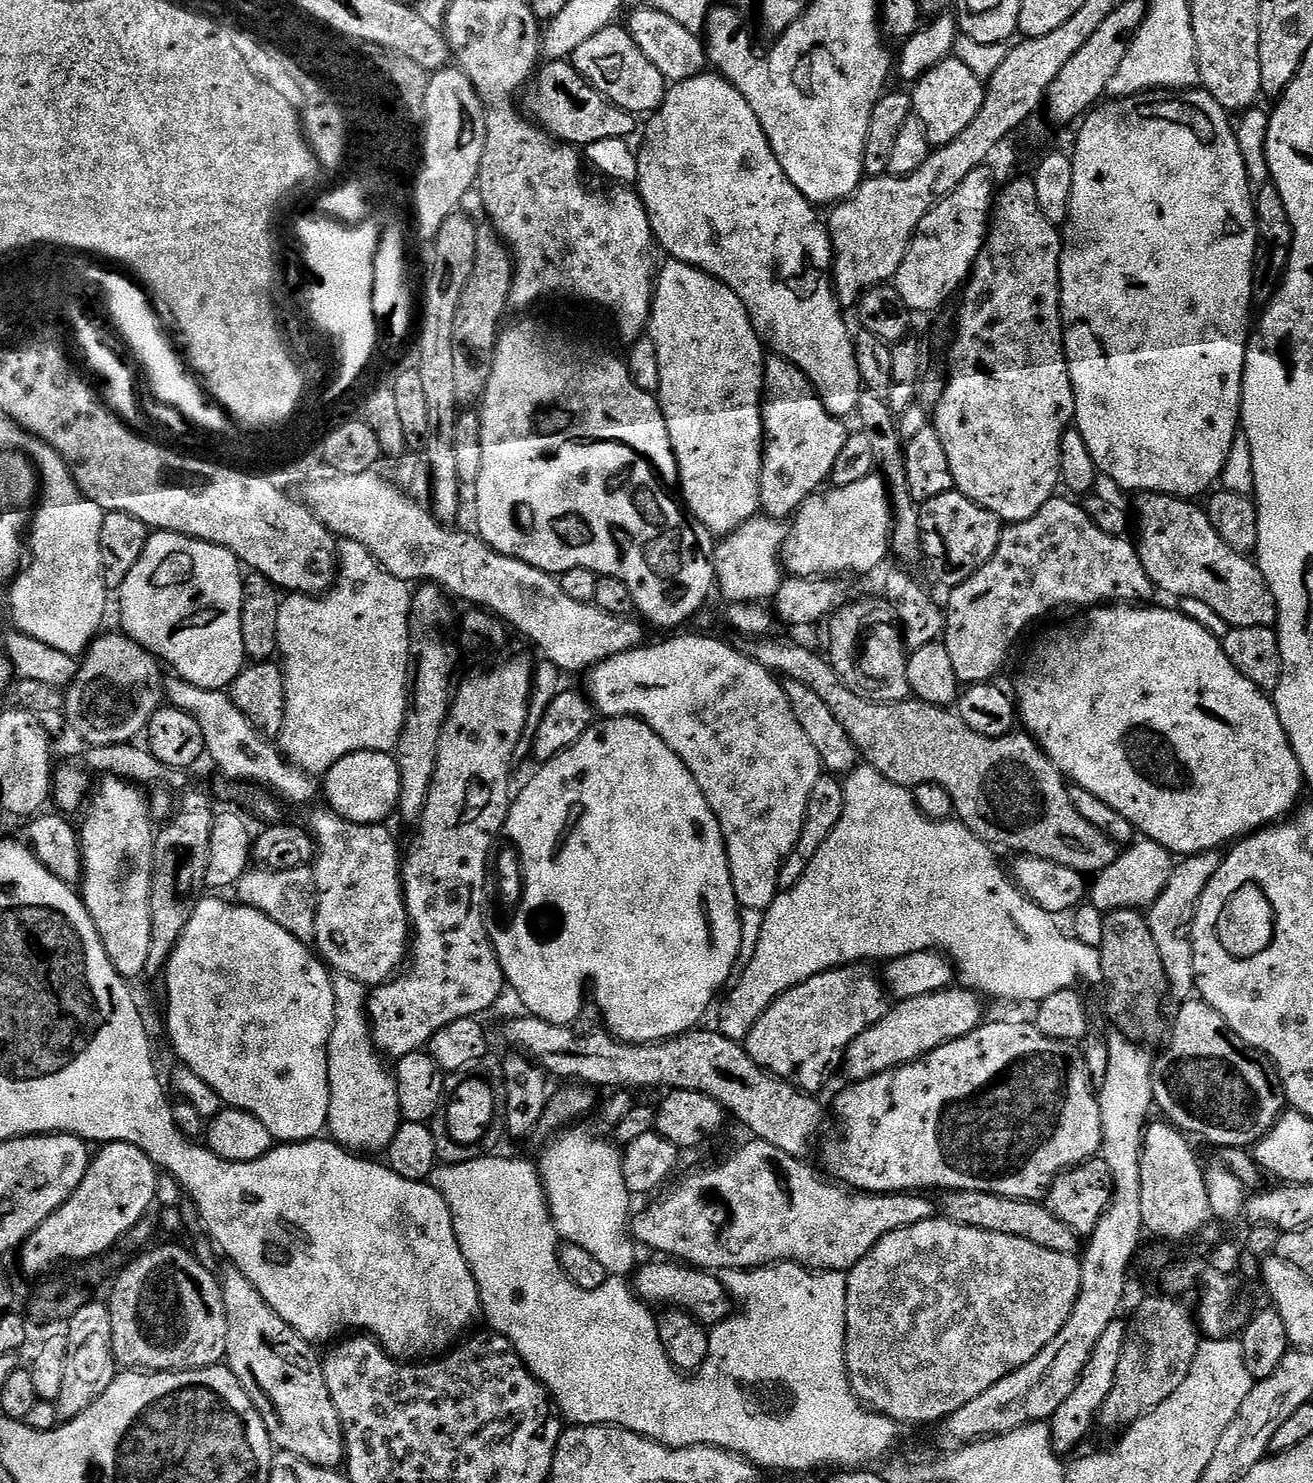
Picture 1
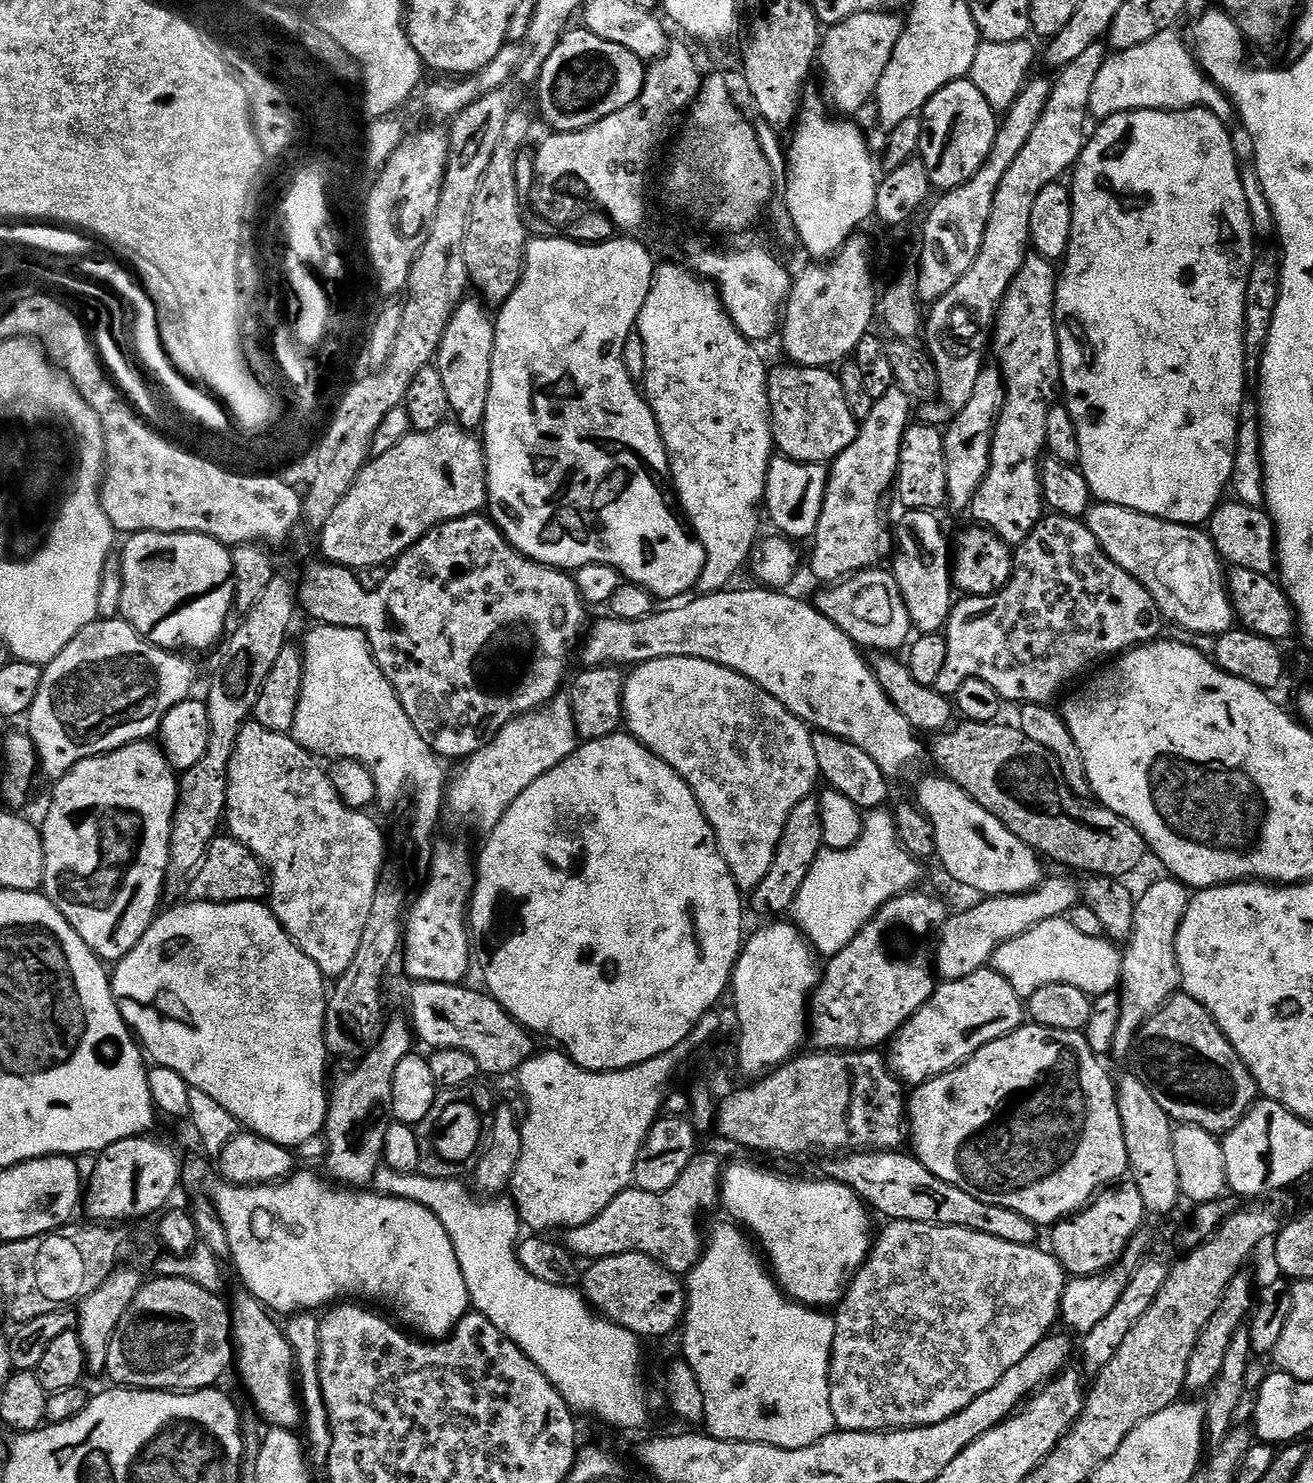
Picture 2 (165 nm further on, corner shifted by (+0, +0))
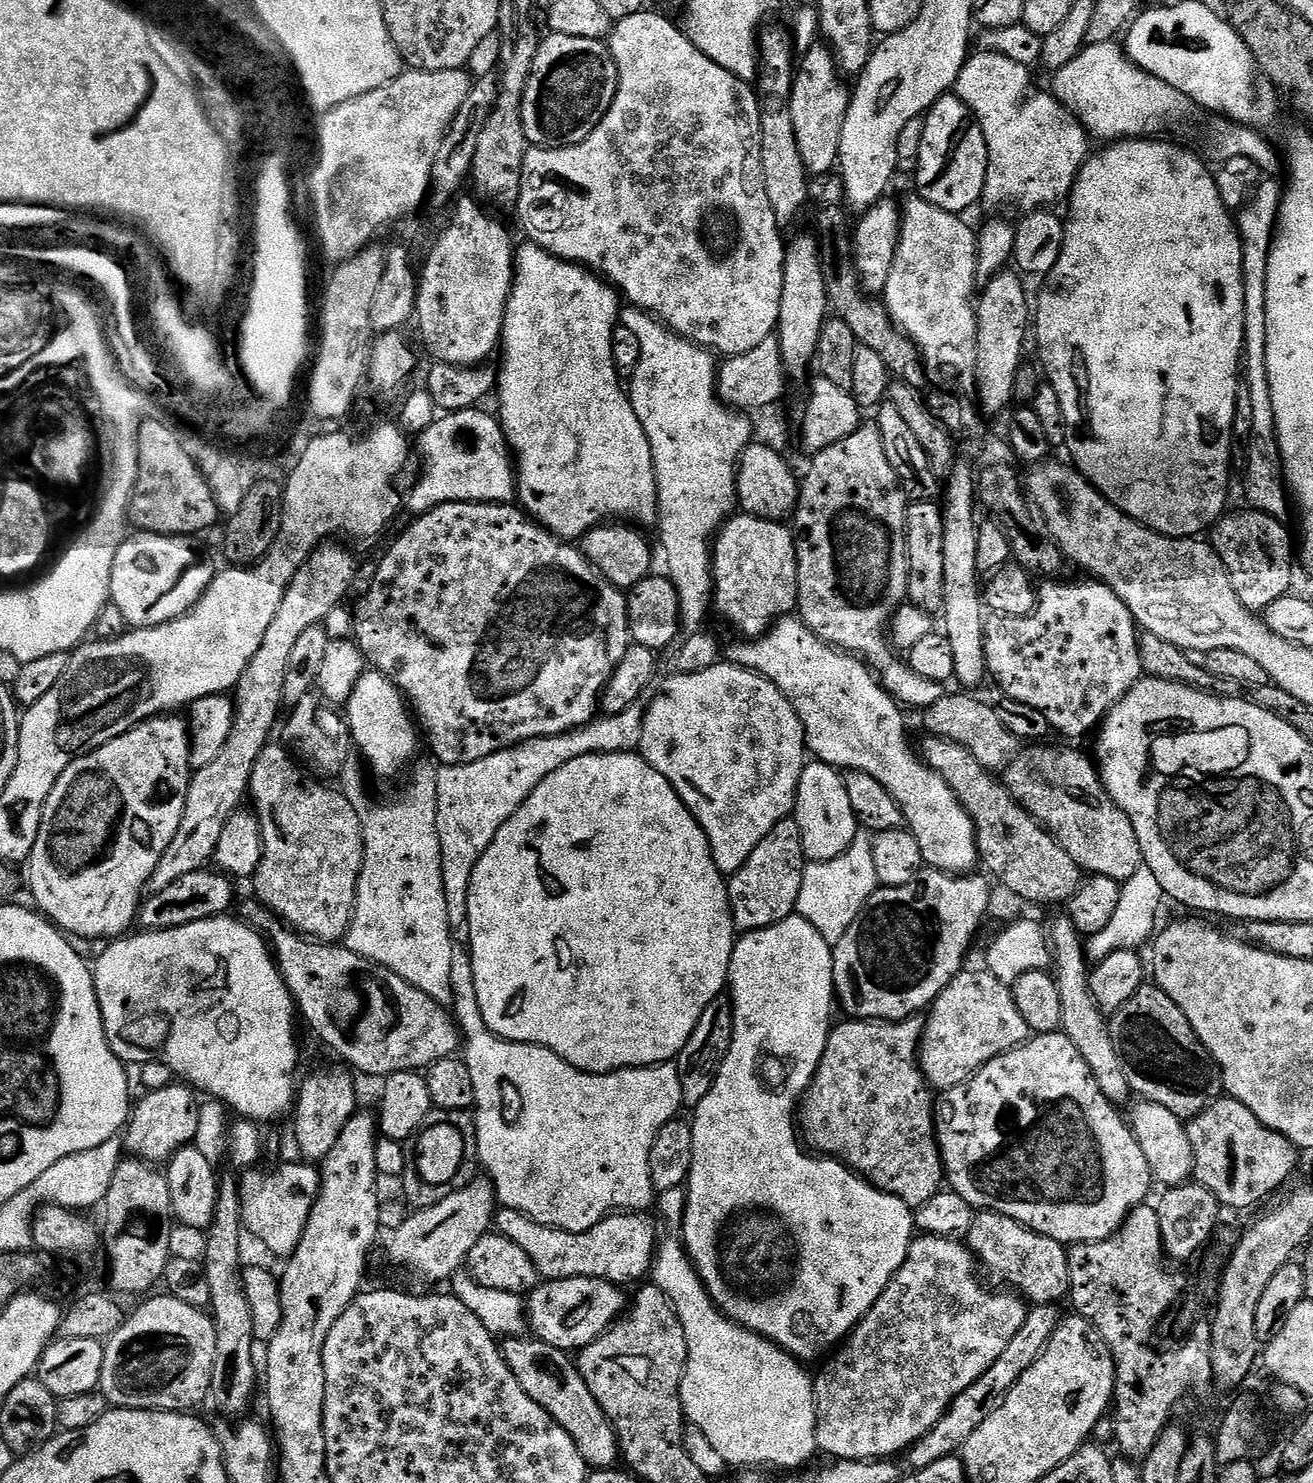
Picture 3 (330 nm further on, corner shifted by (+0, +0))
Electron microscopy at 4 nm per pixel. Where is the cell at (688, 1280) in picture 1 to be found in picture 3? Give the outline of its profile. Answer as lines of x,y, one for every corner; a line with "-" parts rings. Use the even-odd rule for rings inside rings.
598,1278
544,1280
527,1293
527,1327
532,1327
531,1335
543,1344
554,1346
565,1354
575,1353
592,1344
616,1323
626,1308
624,1292
623,1287

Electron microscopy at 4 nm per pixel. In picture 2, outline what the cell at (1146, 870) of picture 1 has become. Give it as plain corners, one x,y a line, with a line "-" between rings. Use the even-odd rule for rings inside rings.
1064,876
1045,879
1034,890
1013,896
989,896
965,912
953,911
934,945
934,972
941,981
961,980
989,967
1000,945
1047,920
1061,919
1082,900
1082,888

